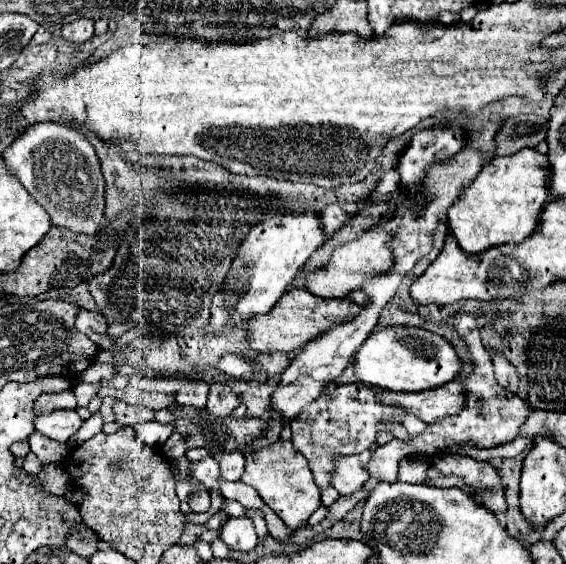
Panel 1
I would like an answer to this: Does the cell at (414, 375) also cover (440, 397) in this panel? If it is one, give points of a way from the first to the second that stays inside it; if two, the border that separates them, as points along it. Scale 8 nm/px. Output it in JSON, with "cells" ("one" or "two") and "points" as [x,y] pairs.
{"cells":"two","points":[[372,387],[382,388],[386,391],[413,393],[444,386],[457,378]]}

